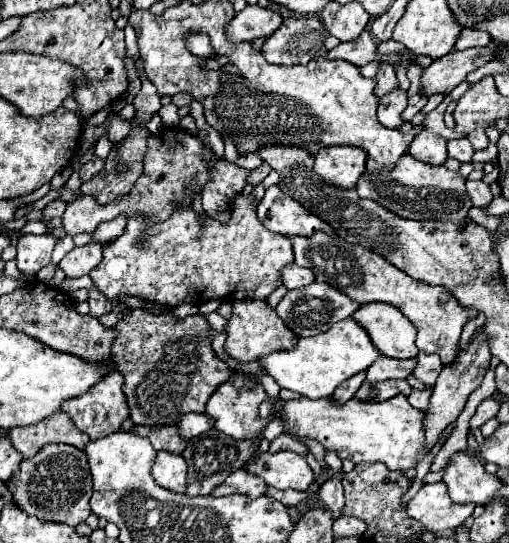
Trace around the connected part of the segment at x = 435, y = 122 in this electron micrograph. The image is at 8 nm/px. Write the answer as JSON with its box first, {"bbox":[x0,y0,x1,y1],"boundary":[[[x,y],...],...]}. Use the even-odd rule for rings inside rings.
{"bbox":[424,94,462,140],"boundary":[[[446,94],[444,96],[444,102],[436,108],[436,110],[432,110],[432,112],[428,112],[426,114],[426,120],[424,120],[424,126],[426,128],[430,128],[434,134],[438,134],[438,136],[444,136],[447,140],[451,139],[459,139],[462,134],[458,134],[454,132],[454,130],[450,130],[450,128],[446,128],[444,126],[444,110],[446,110],[446,106],[452,102],[452,98],[450,98],[450,94]]]}

